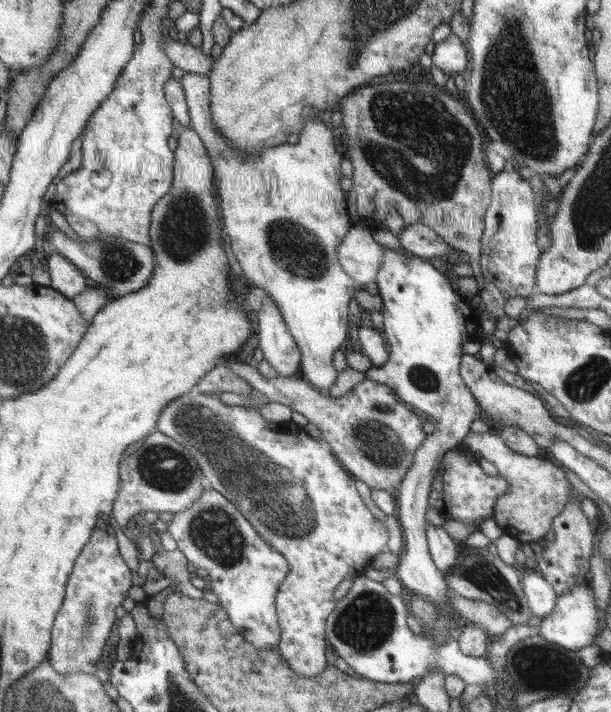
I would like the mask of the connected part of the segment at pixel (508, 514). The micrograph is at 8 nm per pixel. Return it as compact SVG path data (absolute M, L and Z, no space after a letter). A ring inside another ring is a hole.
M469 431L468 436L461 442L468 450L480 452L487 461L490 461L498 469L498 473L508 484L510 491L502 494L494 508L494 520L502 528L504 533L510 534L522 542L529 544L546 536L546 532L552 526L552 520L566 508L566 503L572 496L570 481L566 478L564 470L547 459L529 457L514 451L497 433L474 433Z

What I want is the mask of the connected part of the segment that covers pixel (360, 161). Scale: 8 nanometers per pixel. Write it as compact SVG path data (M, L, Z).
M390 82L390 84L371 84L362 85L350 92L345 97L342 97L339 101L342 112L342 123L340 125L344 130L344 134L339 132L340 143L347 153L347 158L350 159L354 172L352 176L352 190L347 192L348 201L346 206L349 207L349 214L353 220L359 221L362 225L378 225L382 226L386 216L396 207L400 215L404 218L404 223L408 224L424 224L430 226L440 237L444 237L452 248L463 251L470 256L472 262L472 269L476 278L481 280L481 269L479 261L481 260L483 244L482 237L485 236L485 217L484 212L486 208L491 205L490 202L490 182L493 179L490 178L490 170L488 170L488 160L486 154L484 154L484 140L482 140L482 132L478 128L478 122L472 118L472 114L466 110L466 106L459 100L456 100L456 96L452 98L450 94L446 94L444 90L436 88L434 84L428 84L428 82Z

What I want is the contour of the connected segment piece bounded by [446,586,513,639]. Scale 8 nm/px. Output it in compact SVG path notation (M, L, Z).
M448 586L448 591L450 591L450 600L446 604L449 603L462 618L466 618L468 624L480 625L493 639L498 638L510 626L513 626L512 621L497 606L464 598L458 592L454 592L450 586Z

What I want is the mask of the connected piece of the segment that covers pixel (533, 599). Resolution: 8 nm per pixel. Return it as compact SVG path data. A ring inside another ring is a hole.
M527 567L521 578L521 586L534 615L547 617L556 607L557 594L540 572Z

